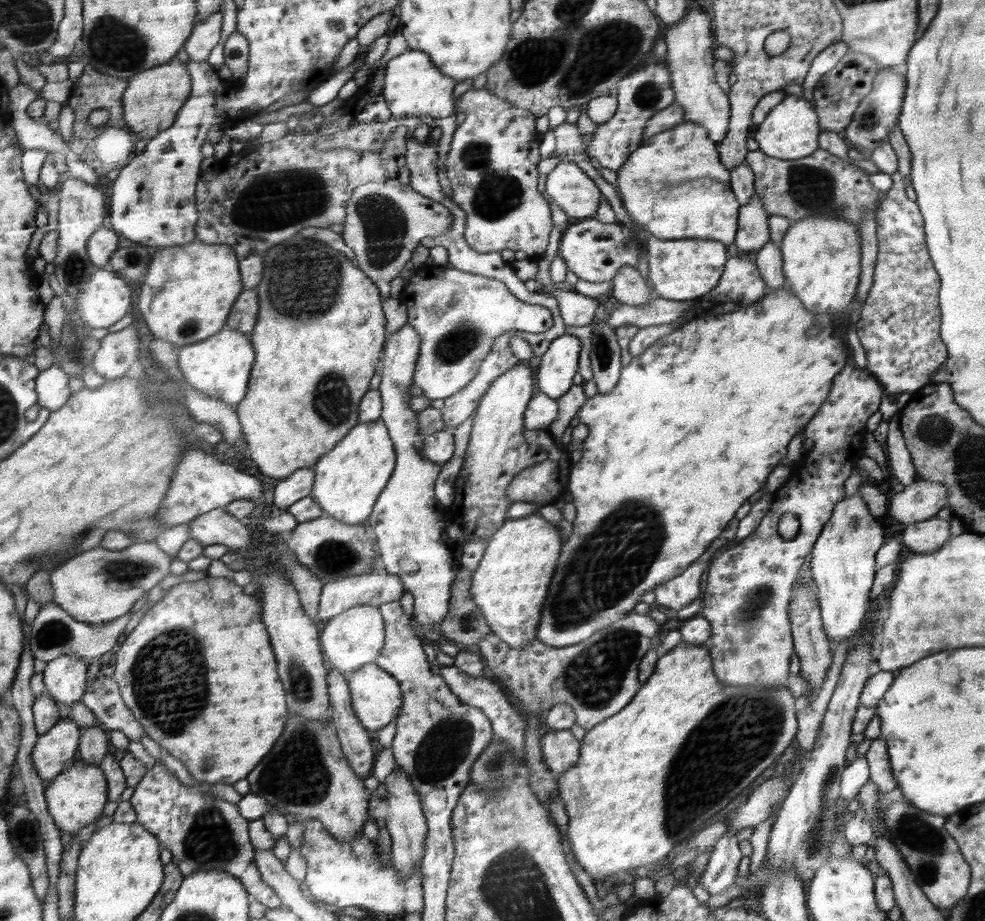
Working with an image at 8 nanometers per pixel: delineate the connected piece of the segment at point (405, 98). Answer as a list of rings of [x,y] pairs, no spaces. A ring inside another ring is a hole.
[[[407,48],[404,53],[392,58],[385,69],[382,96],[392,117],[432,116],[433,119],[441,119],[454,114],[456,100],[452,90],[457,82],[454,78],[445,76],[427,52]]]

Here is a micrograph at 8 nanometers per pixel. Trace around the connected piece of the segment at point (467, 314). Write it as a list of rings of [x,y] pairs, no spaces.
[[[422,266],[415,269],[410,281],[403,286],[400,298],[407,304],[407,324],[417,329],[422,338],[414,383],[422,389],[423,396],[431,401],[449,398],[468,386],[479,374],[484,358],[491,354],[492,346],[495,346],[495,340],[500,338],[500,335],[512,330],[538,334],[554,326],[551,309],[521,301],[502,281],[462,272],[454,267],[442,270],[438,266]]]

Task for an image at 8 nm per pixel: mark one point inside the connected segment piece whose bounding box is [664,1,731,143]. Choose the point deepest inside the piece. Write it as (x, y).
(689, 60)

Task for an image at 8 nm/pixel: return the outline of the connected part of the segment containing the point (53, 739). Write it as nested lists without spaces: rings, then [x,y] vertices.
[[[72,718],[60,721],[52,730],[40,735],[32,754],[33,764],[44,780],[60,776],[80,755],[83,729]]]

